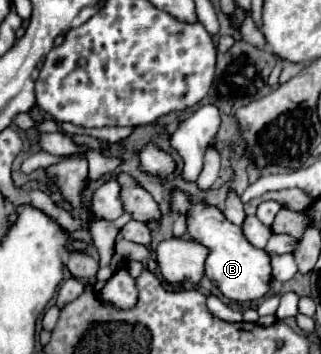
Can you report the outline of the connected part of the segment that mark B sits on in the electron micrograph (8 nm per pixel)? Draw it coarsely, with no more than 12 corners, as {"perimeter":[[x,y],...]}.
{"perimeter":[[170,191],[188,235],[210,249],[206,277],[230,301],[272,285],[270,255],[218,209]]}

